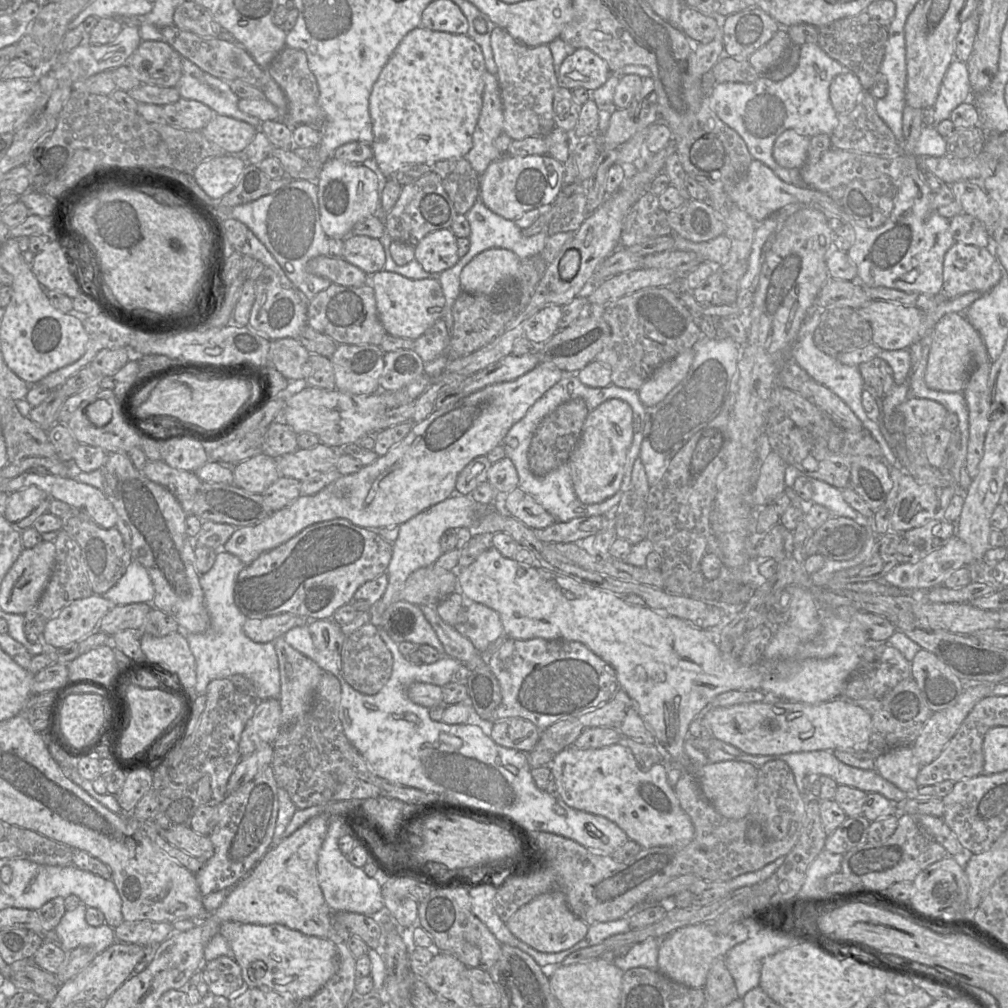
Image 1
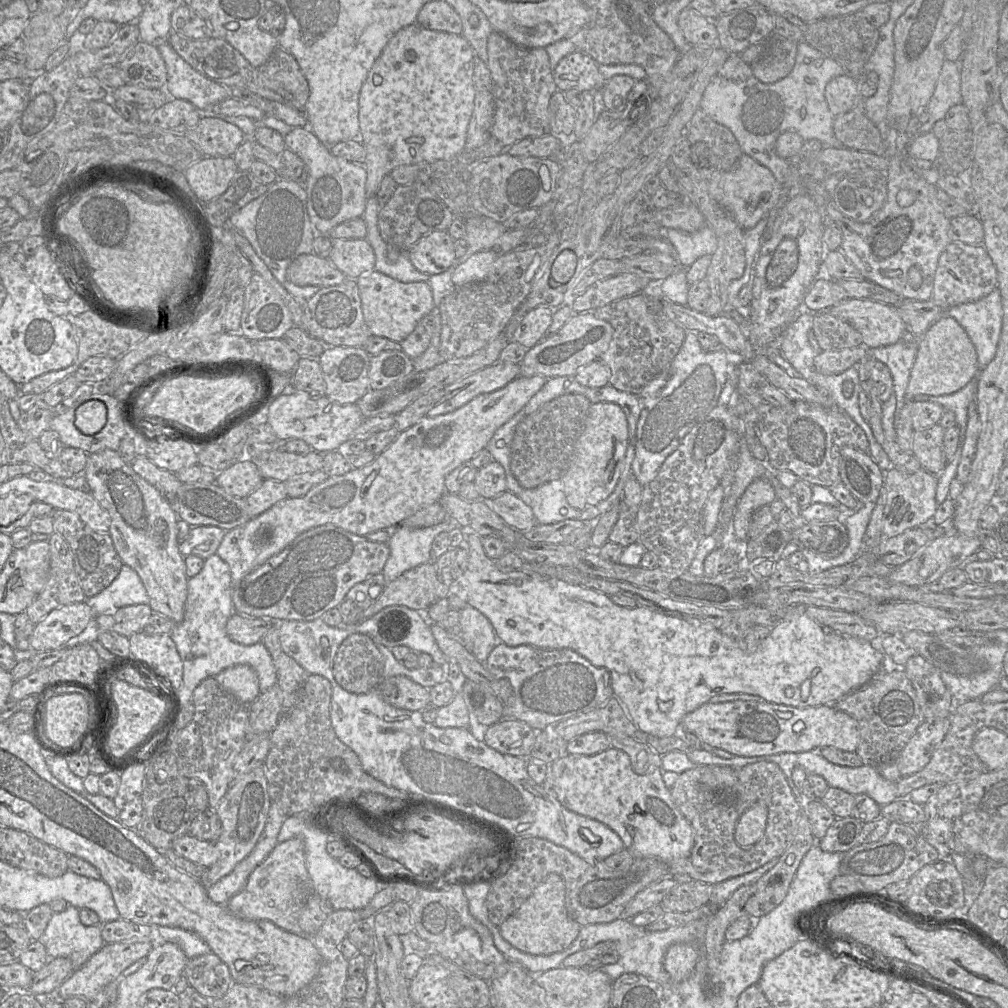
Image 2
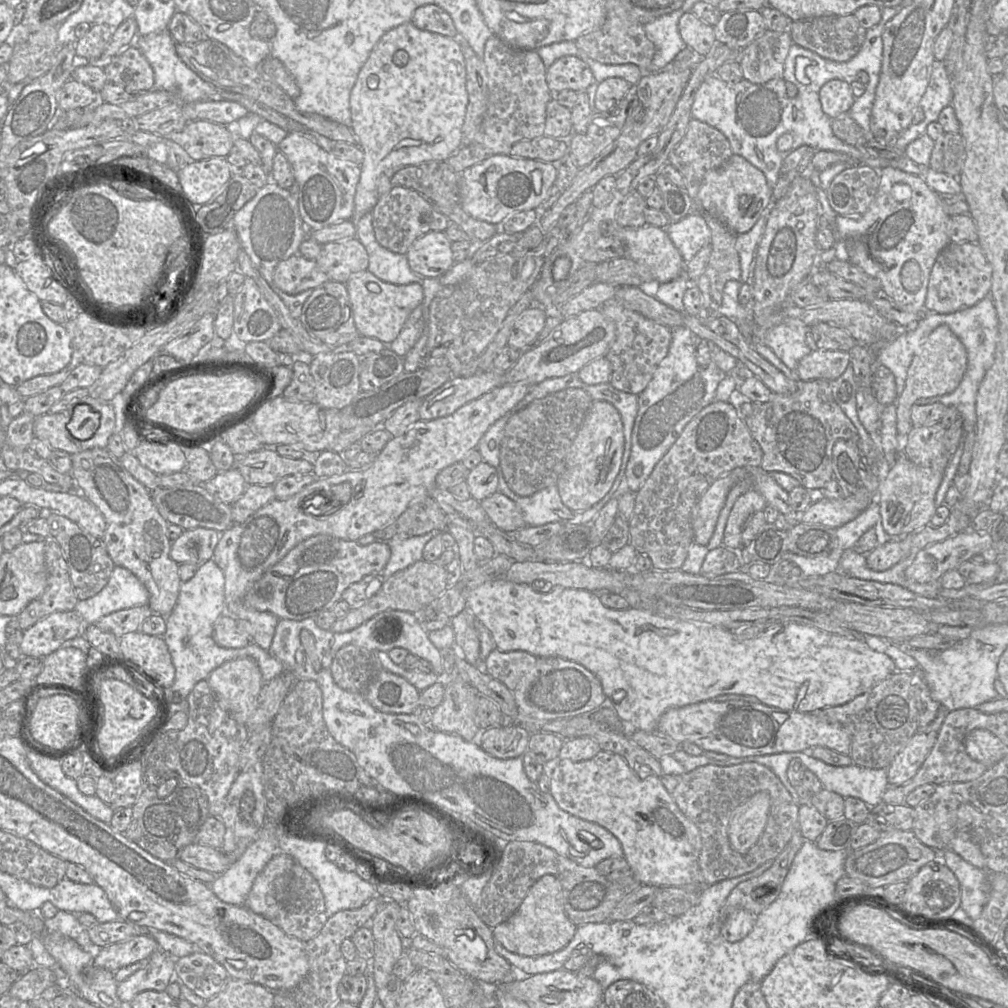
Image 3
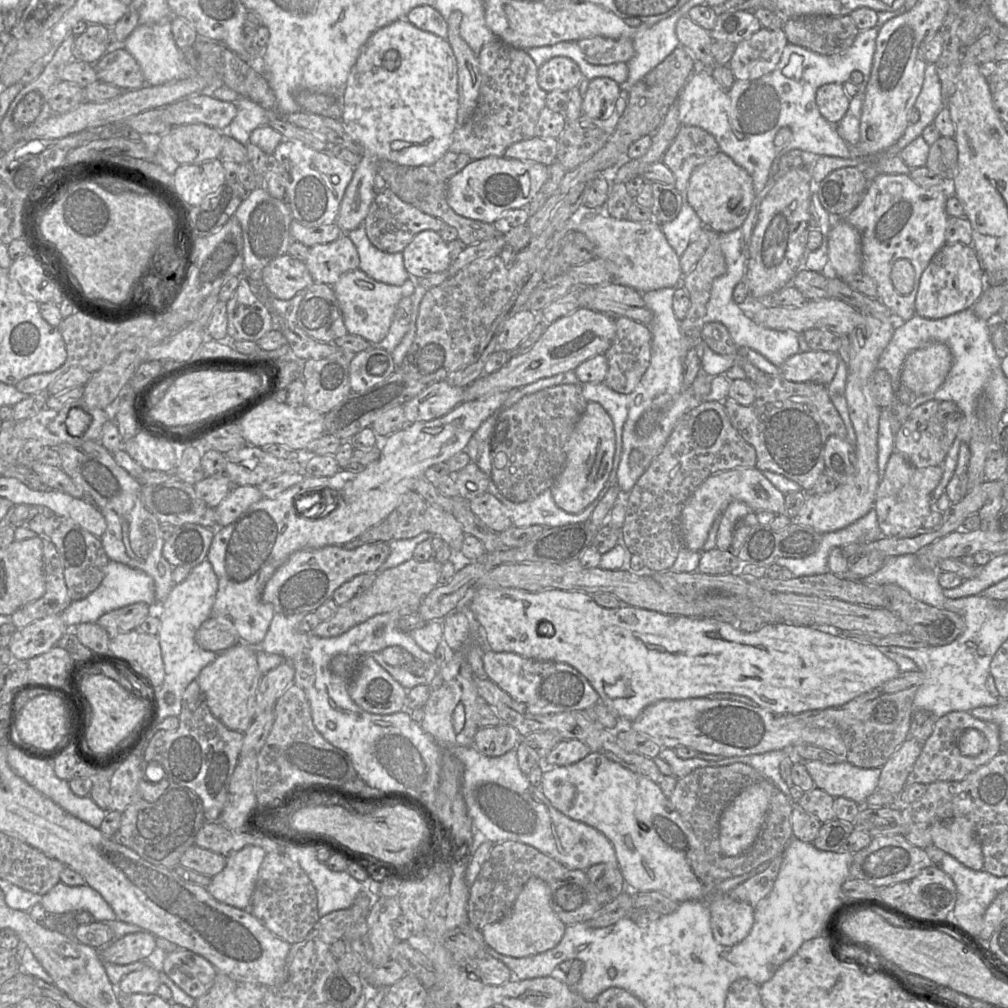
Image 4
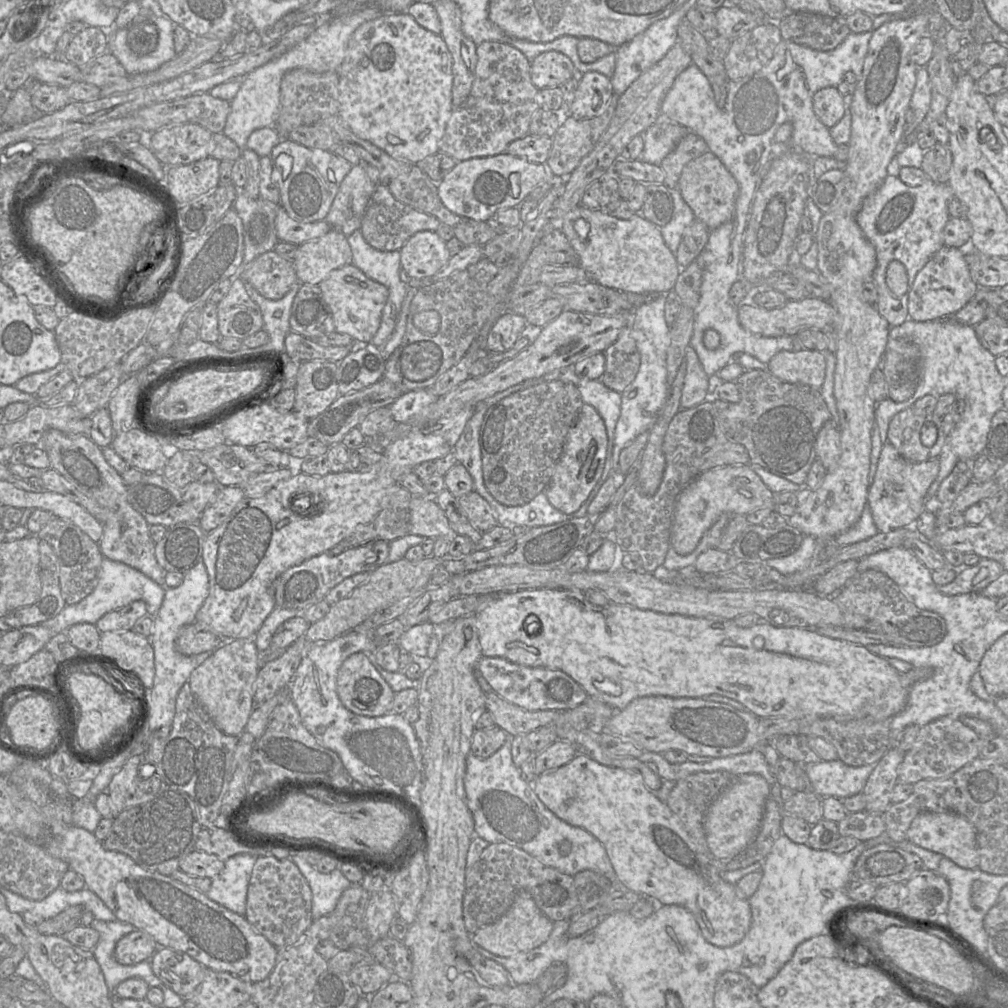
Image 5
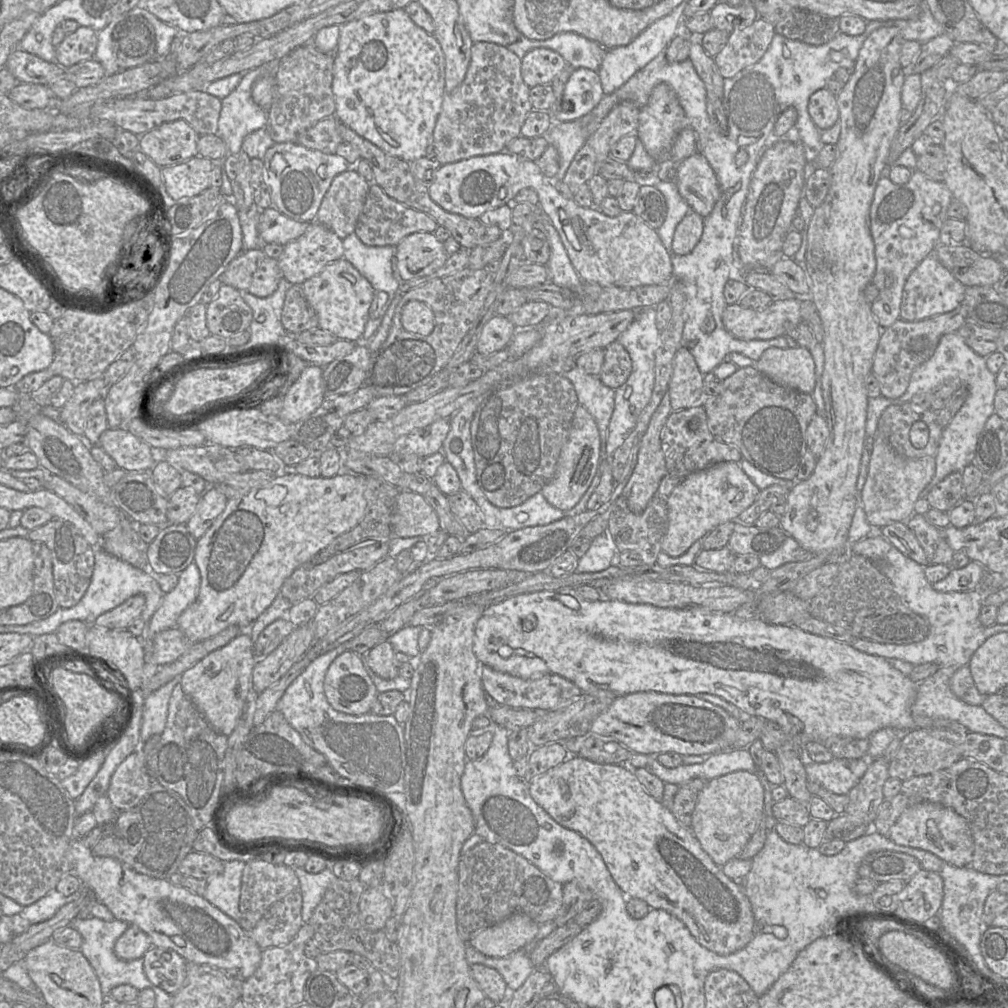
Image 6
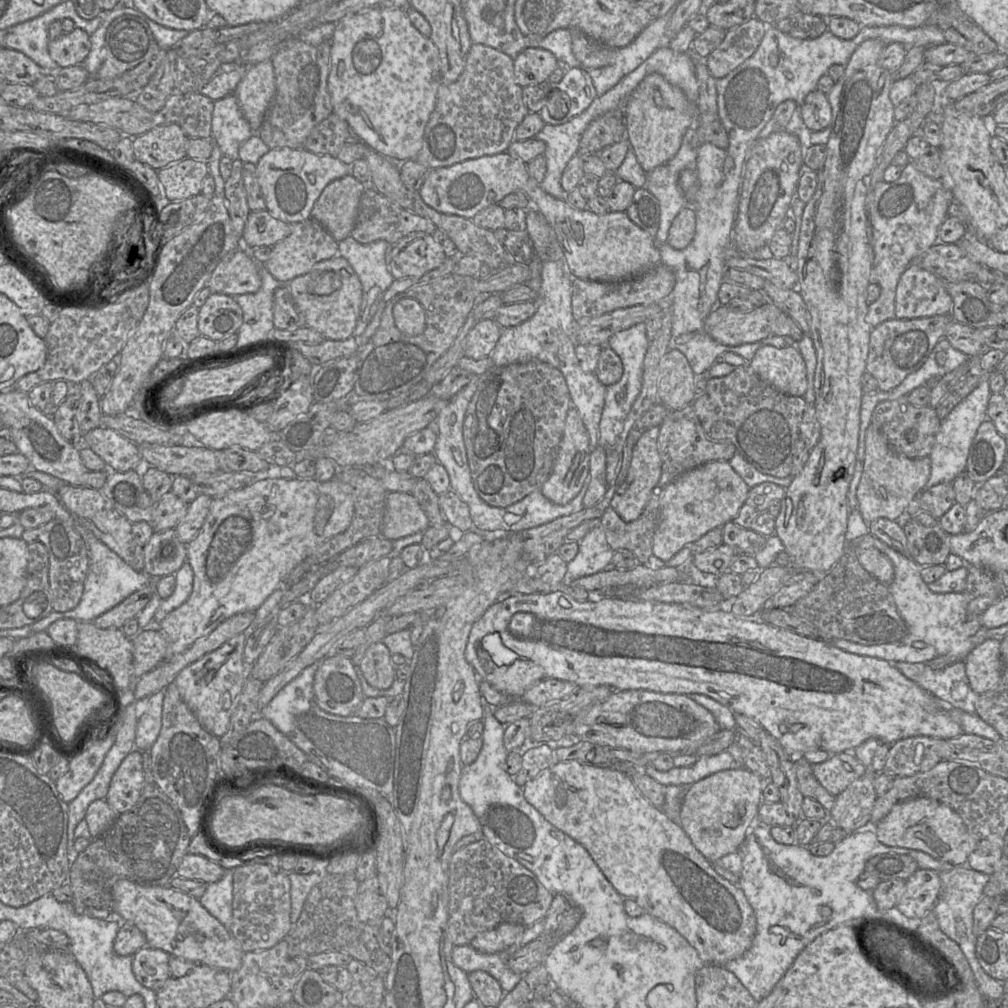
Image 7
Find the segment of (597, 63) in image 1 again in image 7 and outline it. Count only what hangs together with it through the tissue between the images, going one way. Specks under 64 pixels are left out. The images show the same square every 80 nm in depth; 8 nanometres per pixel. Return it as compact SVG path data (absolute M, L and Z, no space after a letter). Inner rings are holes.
M526 48L514 58L515 81L521 87L547 81L559 66L556 56L543 48Z

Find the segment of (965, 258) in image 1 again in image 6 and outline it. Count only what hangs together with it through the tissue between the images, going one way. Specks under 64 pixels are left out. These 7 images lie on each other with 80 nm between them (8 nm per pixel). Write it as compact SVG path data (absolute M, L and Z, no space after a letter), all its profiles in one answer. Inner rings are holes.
M928 255L911 272L904 285L900 319L920 321L953 311L964 299L966 286L959 282L933 255Z

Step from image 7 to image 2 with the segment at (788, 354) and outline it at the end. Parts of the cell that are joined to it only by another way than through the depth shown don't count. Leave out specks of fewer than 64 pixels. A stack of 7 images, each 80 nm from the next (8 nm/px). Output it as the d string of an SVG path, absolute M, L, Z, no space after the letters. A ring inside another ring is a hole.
M863 345L852 349L826 351L817 354L814 358L814 366L823 375L836 375L855 367L868 355L869 350Z

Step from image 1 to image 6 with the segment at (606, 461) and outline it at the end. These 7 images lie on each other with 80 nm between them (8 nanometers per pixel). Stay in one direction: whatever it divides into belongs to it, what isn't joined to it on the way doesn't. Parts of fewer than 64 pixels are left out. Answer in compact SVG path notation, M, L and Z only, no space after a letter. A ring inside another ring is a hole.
M577 407L566 442L558 457L553 478L541 489L549 504L560 510L572 509L582 498L598 472L601 457L601 439L594 418L585 407Z

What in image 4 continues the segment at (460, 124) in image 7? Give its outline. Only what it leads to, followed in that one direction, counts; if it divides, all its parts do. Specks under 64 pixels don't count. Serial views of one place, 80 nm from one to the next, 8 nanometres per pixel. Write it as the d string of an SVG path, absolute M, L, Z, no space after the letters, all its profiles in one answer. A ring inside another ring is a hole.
M496 38L485 44L478 55L481 83L472 116L453 133L450 152L463 153L472 160L502 157L509 146L535 137L535 126L545 106L547 92L538 84L538 68L526 50Z

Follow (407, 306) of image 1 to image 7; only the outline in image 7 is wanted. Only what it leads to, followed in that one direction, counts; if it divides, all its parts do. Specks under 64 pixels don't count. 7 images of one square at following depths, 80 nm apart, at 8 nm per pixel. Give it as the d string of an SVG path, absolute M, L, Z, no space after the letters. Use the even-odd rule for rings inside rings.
M337 255L320 261L308 273L282 283L282 286L289 289L306 327L320 333L325 340L344 340L353 335L363 290L357 274L345 258Z

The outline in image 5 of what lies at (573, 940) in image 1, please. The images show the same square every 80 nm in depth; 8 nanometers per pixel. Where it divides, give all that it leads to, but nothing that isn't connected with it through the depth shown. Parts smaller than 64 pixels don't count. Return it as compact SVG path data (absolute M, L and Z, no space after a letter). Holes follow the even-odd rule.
M524 890L517 892L510 908L491 924L479 928L471 935L478 946L500 957L530 951L545 943L551 935L554 922L537 907L532 896Z

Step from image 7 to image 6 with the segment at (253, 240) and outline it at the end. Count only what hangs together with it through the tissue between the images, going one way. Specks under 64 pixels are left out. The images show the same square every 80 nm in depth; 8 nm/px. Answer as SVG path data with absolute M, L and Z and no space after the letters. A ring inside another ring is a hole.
M274 207L260 212L258 232L265 244L285 245L304 234L309 223L295 221Z

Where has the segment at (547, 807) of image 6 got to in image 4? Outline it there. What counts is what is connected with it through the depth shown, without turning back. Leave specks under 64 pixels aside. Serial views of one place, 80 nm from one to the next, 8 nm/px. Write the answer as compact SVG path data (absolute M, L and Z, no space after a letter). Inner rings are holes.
M591 752L582 760L558 766L542 774L540 789L552 806L565 816L594 827L612 843L618 867L626 887L633 891L657 891L683 903L708 899L715 893L717 882L704 870L703 850L691 827L662 792L660 786L599 753ZM728 894L716 895L708 905L711 930L717 943L723 946L733 946L748 936L754 923L754 909L750 905L736 901Z

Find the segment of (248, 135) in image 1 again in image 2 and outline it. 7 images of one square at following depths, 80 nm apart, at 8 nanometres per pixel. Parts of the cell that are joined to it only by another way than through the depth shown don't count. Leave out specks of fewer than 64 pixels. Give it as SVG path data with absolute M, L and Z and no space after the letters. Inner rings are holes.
M202 116L198 124L184 135L205 157L233 156L245 140L240 128L216 116Z

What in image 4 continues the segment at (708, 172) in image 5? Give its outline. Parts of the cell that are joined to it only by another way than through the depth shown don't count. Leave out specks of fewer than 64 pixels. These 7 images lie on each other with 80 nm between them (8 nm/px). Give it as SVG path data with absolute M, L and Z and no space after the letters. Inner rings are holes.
M723 152L697 167L689 179L687 201L703 226L716 233L728 233L744 223L756 198L752 177Z

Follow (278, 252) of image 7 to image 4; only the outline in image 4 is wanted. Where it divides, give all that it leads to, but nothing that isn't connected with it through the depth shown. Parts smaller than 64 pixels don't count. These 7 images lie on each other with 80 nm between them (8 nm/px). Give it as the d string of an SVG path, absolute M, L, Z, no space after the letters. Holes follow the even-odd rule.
M342 235L333 242L311 246L309 256L304 263L314 283L333 285L345 273L358 269L360 258L351 239L347 235Z

